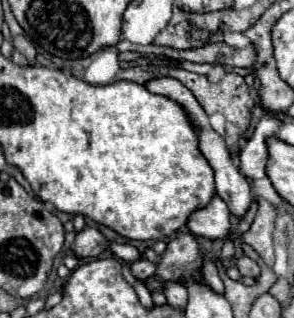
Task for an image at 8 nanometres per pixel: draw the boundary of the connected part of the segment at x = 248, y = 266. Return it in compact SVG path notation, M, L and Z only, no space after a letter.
M241 256L239 260L237 260L237 268L239 268L239 272L243 274L243 276L251 276L251 278L257 278L259 276L259 264L255 262L255 260L251 260L251 258L247 258L247 256Z

